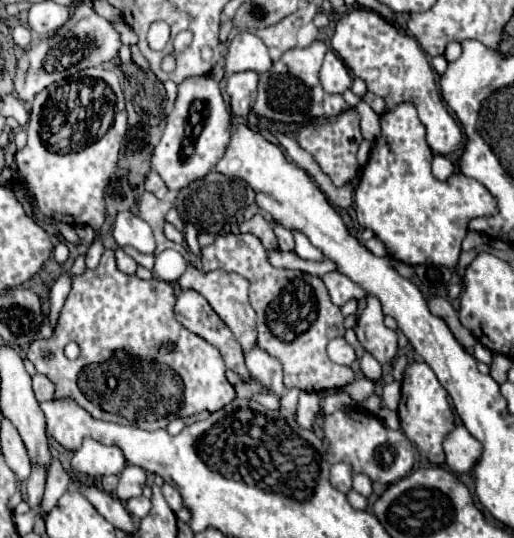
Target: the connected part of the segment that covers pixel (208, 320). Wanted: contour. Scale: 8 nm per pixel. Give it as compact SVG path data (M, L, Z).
M191 289L181 291L177 297L175 315L183 327L197 333L199 337L203 337L221 351L227 369L235 371L243 381L251 381L251 375L243 363L241 345L237 343L231 329L211 309L211 305L203 295L197 295L197 291Z

